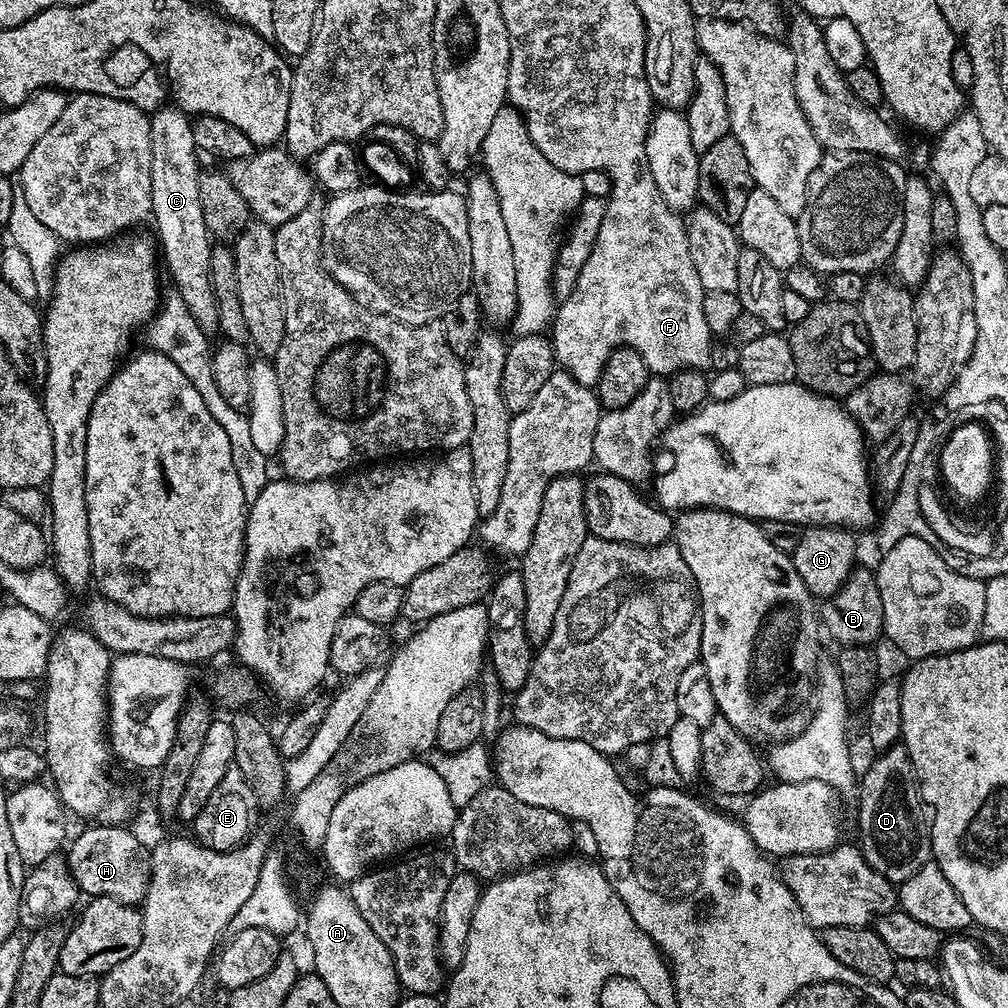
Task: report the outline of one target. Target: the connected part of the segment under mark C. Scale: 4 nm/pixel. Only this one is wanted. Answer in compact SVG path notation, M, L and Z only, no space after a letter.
M175 106L156 109L149 117L151 122L151 206L152 222L156 224L158 244L168 270L176 282L177 293L194 314L199 328L207 335L218 329L219 308L211 284L210 258L213 243L208 233L199 201L198 178L200 159L191 119Z

